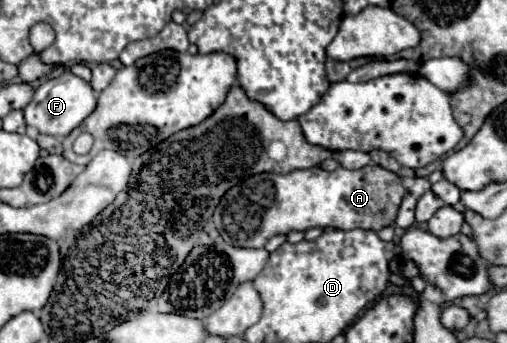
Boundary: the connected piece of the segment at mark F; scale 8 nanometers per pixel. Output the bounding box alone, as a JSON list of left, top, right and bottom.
[24,71,96,137]

